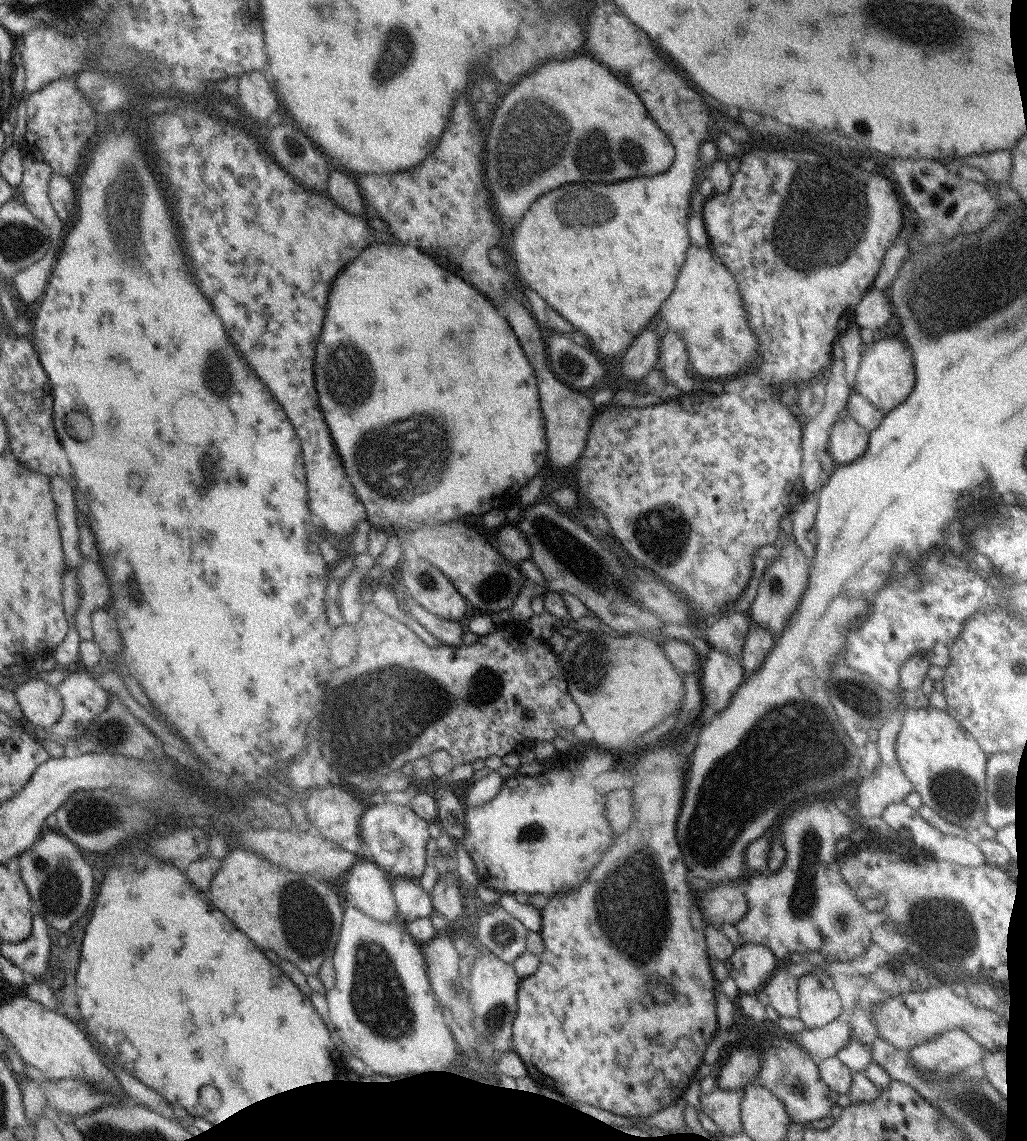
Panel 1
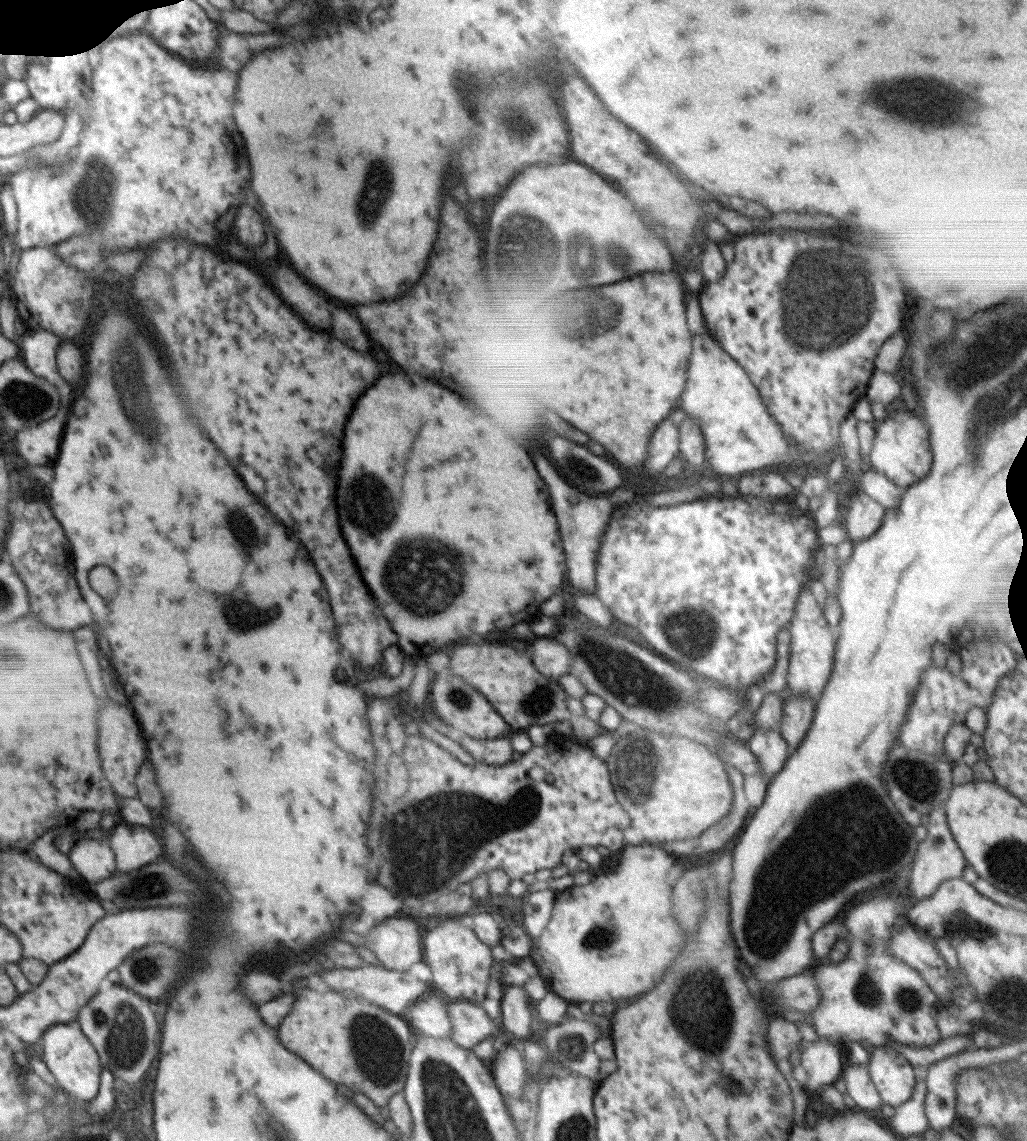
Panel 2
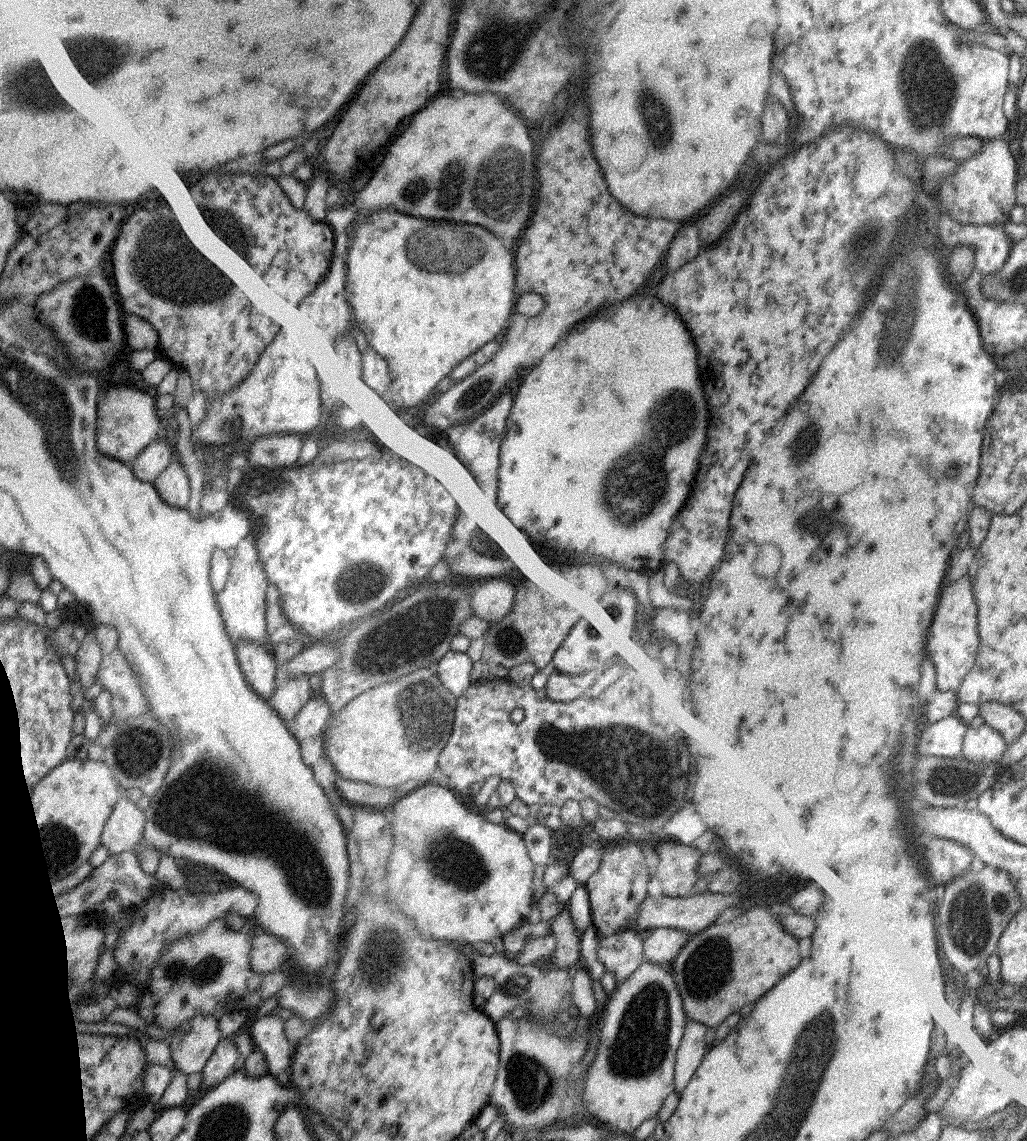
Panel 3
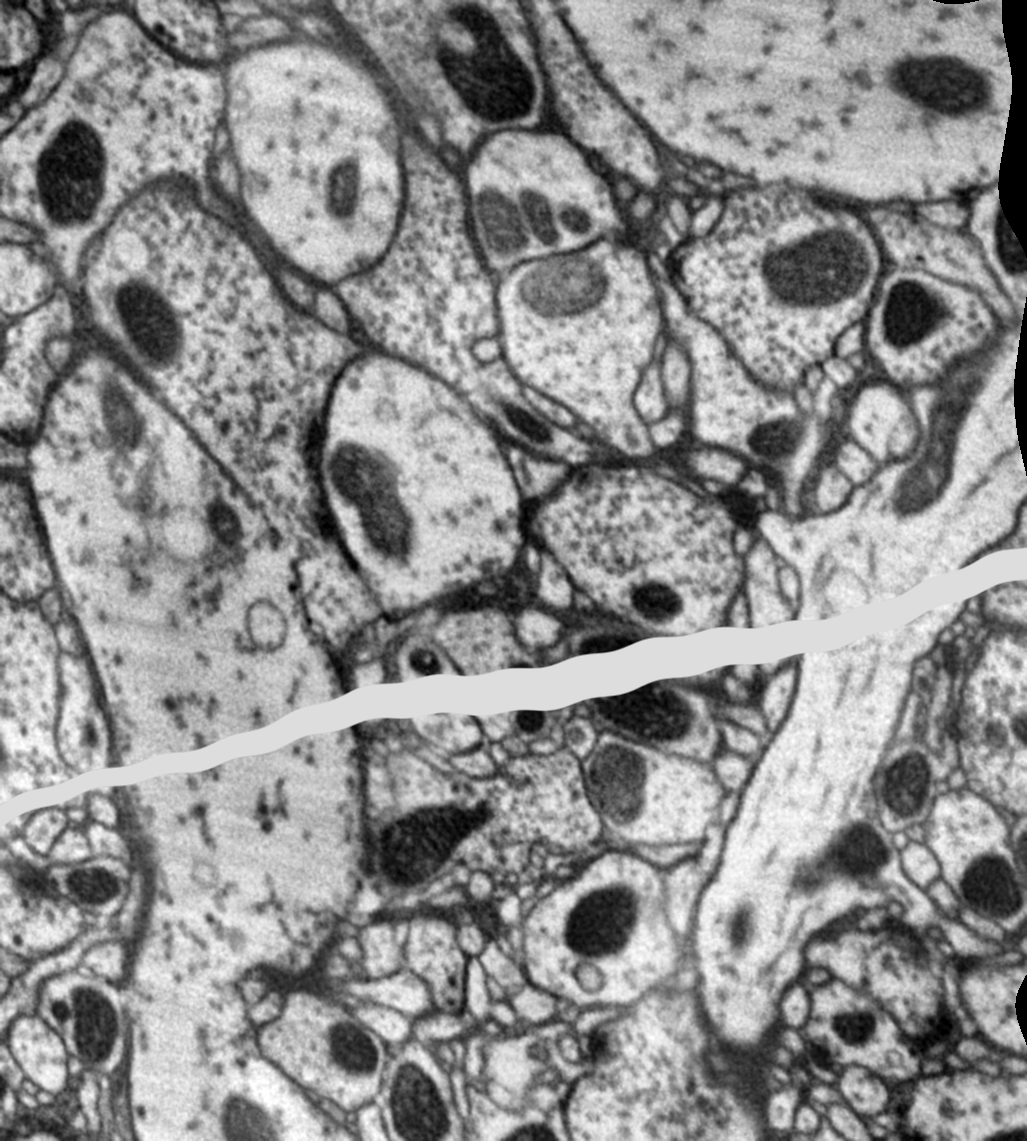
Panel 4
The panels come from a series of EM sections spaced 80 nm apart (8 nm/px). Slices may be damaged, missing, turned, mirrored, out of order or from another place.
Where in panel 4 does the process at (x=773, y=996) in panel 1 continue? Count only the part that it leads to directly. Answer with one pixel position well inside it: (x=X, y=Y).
(x=848, y=1125)

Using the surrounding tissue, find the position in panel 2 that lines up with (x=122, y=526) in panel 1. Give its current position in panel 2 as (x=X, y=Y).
(x=154, y=676)

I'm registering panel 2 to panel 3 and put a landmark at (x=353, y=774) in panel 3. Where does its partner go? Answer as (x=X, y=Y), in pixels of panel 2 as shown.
(x=715, y=824)

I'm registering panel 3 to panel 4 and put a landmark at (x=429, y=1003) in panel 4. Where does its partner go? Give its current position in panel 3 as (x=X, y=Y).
(x=626, y=928)

